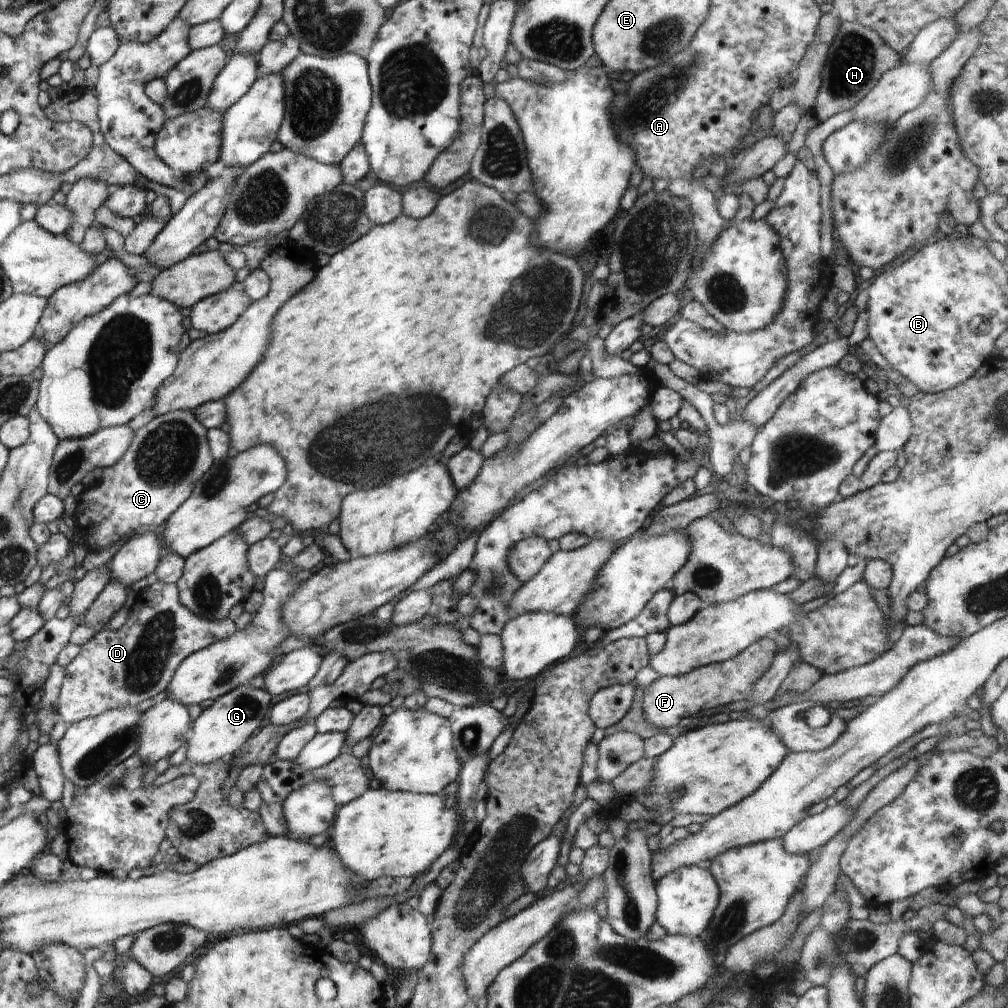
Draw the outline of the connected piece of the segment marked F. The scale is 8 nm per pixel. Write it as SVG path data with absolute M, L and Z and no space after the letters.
M765 637L756 640L755 644L725 662L698 666L683 676L660 676L644 691L643 712L646 720L658 728L670 728L679 725L682 718L696 716L704 710L712 710L731 702L745 700L752 684L772 666L777 651L775 642Z

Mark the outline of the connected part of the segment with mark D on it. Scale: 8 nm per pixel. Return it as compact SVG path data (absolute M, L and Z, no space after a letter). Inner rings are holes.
M159 580L144 589L130 609L128 620L118 630L98 631L65 669L65 678L58 696L59 717L67 725L75 724L90 716L98 716L108 710L122 710L126 706L137 706L142 701L154 698L170 686L172 676L188 656L210 647L218 640L230 638L237 628L228 617L224 620L204 620L188 610L179 600L178 586Z

